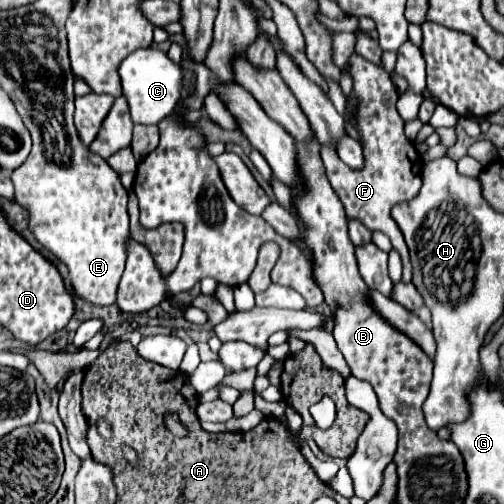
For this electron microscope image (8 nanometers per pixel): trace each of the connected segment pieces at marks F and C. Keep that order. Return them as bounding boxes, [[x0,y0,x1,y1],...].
[[320,54,422,282],[120,48,184,124]]

